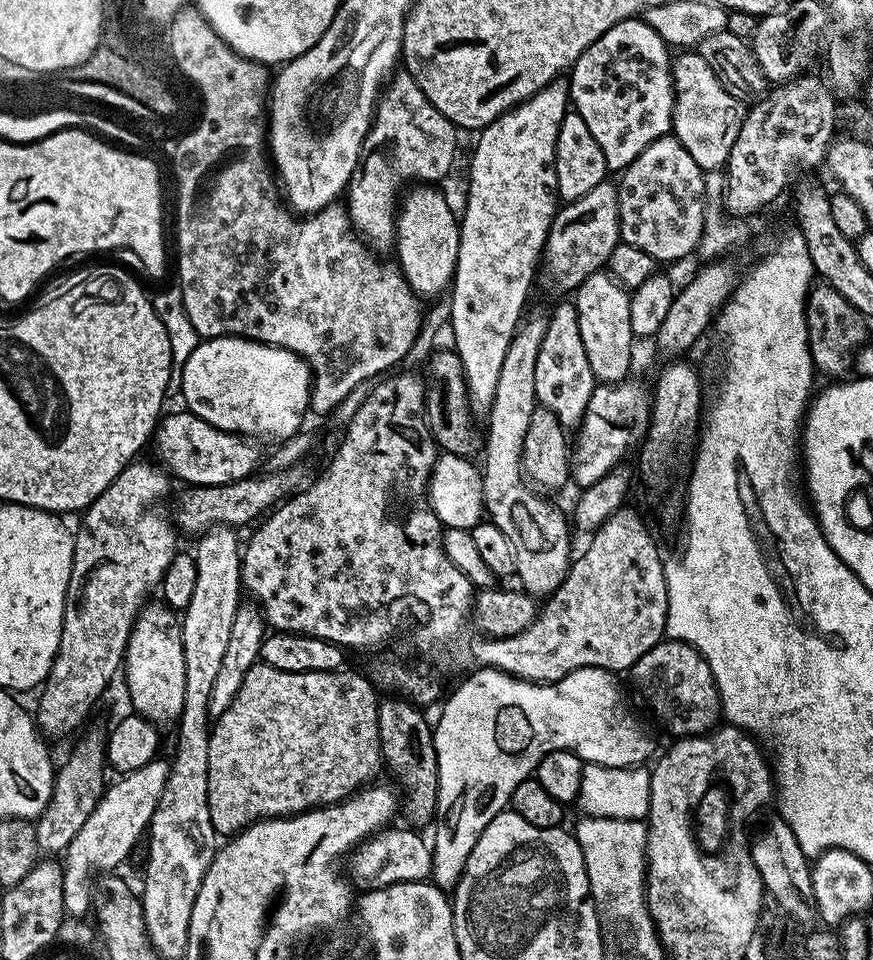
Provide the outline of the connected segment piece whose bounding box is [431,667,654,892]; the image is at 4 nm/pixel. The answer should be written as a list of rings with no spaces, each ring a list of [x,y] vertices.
[[[582,667],[570,672],[553,683],[536,683],[522,678],[512,676],[498,668],[480,668],[469,673],[464,682],[443,701],[443,708],[440,718],[435,721],[433,727],[433,740],[435,742],[436,761],[439,768],[439,792],[436,803],[437,818],[434,822],[436,834],[432,838],[432,872],[431,879],[437,887],[445,892],[455,889],[459,883],[461,874],[464,873],[465,866],[469,861],[470,854],[473,853],[474,846],[482,834],[482,830],[493,821],[498,813],[505,811],[511,803],[514,790],[526,779],[529,779],[536,770],[538,762],[552,752],[565,749],[574,753],[580,760],[589,764],[600,764],[606,767],[629,768],[635,765],[643,765],[646,759],[654,750],[652,736],[644,721],[637,718],[635,712],[630,708],[625,696],[620,692],[620,682],[611,671],[600,667]]]

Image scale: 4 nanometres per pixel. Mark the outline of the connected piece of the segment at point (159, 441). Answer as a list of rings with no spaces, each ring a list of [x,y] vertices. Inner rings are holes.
[[[179,411],[169,416],[167,413],[157,423],[154,433],[154,445],[161,460],[159,463],[177,481],[185,480],[184,484],[188,486],[216,487],[246,479],[257,471],[255,468],[260,464],[260,448],[255,439],[238,432],[218,430],[193,412]]]

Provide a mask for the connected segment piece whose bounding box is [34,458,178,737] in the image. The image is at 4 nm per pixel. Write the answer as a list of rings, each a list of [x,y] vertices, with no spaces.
[[[140,458],[123,468],[112,485],[79,517],[80,529],[77,527],[74,532],[74,562],[66,594],[62,638],[47,681],[39,689],[40,701],[34,707],[34,719],[41,733],[49,737],[74,731],[87,718],[88,711],[98,704],[114,670],[124,664],[128,636],[140,609],[151,597],[148,595],[152,587],[155,589],[162,584],[167,567],[178,553],[177,529],[169,517],[169,521],[164,517],[164,508],[160,505],[167,498],[174,480],[163,467],[153,464]]]

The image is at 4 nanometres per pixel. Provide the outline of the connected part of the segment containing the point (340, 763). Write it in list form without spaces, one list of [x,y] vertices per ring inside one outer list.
[[[257,662],[245,676],[238,688],[230,706],[211,725],[208,734],[208,749],[210,750],[210,766],[208,767],[208,801],[210,802],[210,818],[221,837],[228,838],[238,832],[243,832],[257,820],[283,818],[294,816],[298,812],[310,812],[313,808],[323,808],[329,804],[338,804],[348,799],[353,792],[359,792],[373,779],[379,768],[382,768],[380,754],[380,731],[378,730],[378,692],[367,675],[359,676],[349,670],[334,672],[287,672],[274,670],[274,666]]]

